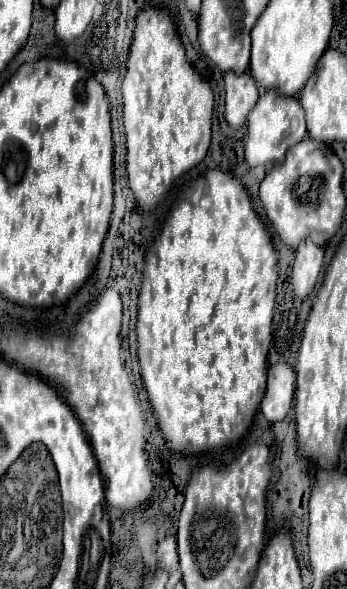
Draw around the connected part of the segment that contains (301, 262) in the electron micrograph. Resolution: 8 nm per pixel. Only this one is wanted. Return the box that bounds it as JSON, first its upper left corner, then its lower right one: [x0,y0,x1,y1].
[292,238,324,298]

